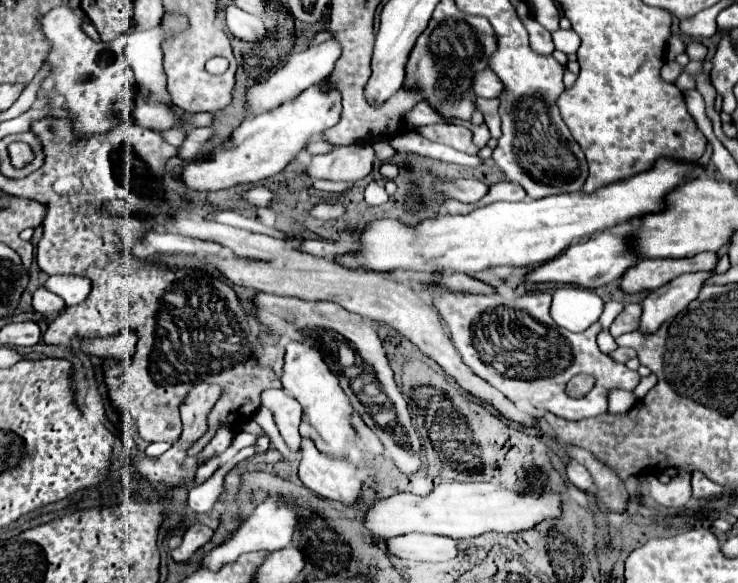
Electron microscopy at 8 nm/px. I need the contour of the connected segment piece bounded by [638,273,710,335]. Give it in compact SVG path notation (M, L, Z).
M688 273L672 279L670 283L650 291L642 301L642 315L638 323L638 331L644 335L652 335L660 323L678 315L692 299L696 299L704 279L710 273Z

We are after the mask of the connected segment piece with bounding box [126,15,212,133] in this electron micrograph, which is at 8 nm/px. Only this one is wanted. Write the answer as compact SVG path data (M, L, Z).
M170 15L162 27L156 27L152 31L144 33L128 33L128 45L126 45L126 59L134 71L136 77L136 95L134 95L134 105L132 105L132 117L138 127L150 129L150 131L168 131L168 129L192 129L192 127L208 127L212 121L212 113L174 113L170 105L170 95L166 89L166 75L162 69L162 51L160 51L160 39L164 35L178 31L184 27L184 19L176 19L176 15Z

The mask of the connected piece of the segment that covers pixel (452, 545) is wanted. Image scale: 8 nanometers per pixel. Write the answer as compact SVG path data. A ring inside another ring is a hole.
M408 533L386 539L386 551L404 561L448 561L456 555L456 541L438 535Z

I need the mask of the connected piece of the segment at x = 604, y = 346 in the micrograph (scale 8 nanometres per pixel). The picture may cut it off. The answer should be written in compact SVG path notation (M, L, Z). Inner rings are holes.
M602 329L602 331L598 333L598 347L600 347L602 353L608 353L608 351L614 351L618 345L614 343L612 335L610 335L606 329Z

